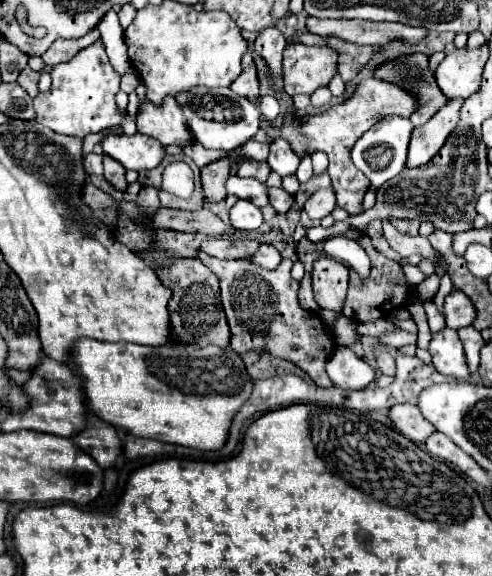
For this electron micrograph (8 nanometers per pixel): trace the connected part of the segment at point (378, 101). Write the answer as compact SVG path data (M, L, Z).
M367 78L363 82L359 82L359 86L355 88L353 96L347 98L345 102L319 112L319 114L307 114L307 116L297 116L293 112L285 114L283 126L281 126L281 138L289 142L291 150L303 158L313 154L315 150L321 150L329 156L329 176L333 180L333 190L337 196L337 206L341 206L343 210L347 210L349 214L359 214L361 212L361 200L365 196L365 192L369 190L369 178L359 172L355 168L355 164L351 162L351 146L357 142L357 138L367 132L379 118L383 116L403 116L409 118L415 112L415 98L411 94L407 94L403 88L393 86L385 80L377 80L377 78Z

